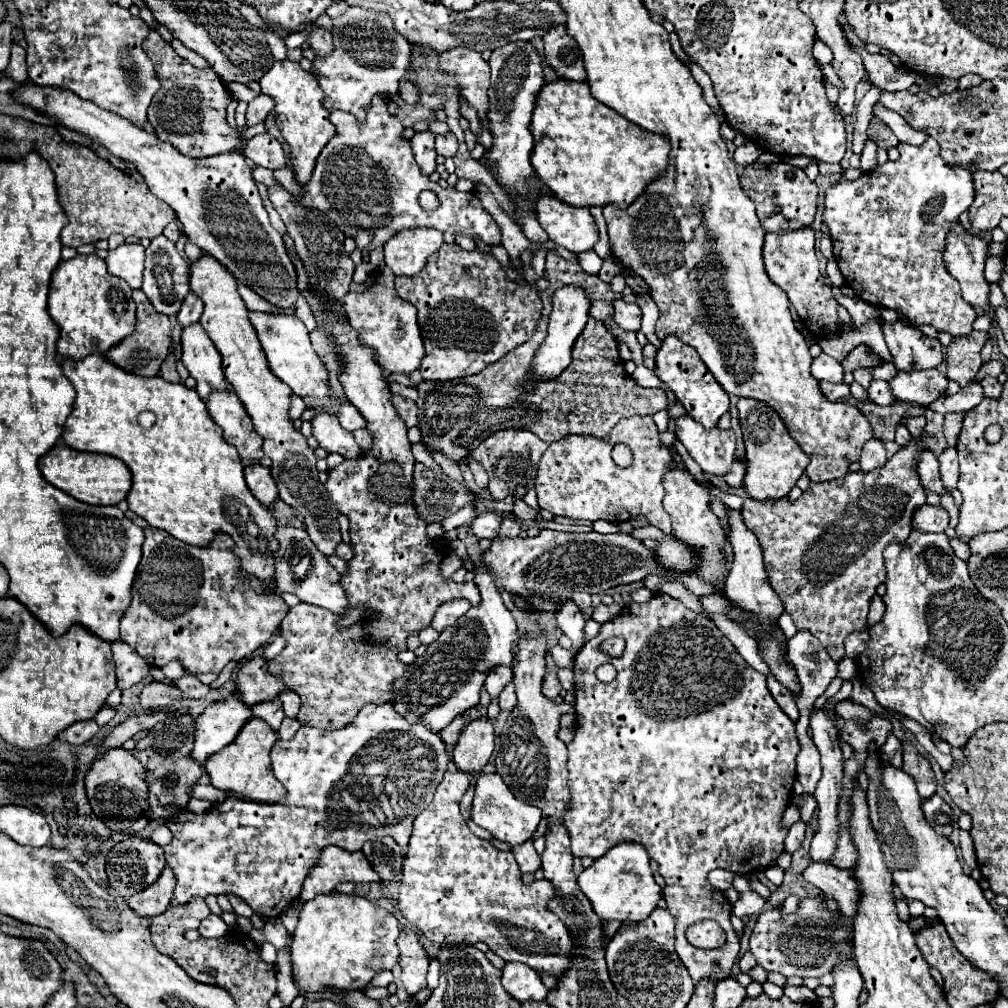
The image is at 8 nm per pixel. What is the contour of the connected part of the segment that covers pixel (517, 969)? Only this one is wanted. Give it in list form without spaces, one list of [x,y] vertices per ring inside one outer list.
[[[506,963],[502,969],[502,987],[520,1003],[528,999],[544,1001],[548,995],[540,975],[524,963]]]

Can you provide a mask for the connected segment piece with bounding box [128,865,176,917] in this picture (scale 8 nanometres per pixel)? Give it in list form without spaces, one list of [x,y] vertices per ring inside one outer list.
[[[166,865],[164,871],[160,873],[160,877],[150,887],[146,887],[144,891],[140,891],[128,899],[128,905],[136,913],[140,913],[140,917],[160,915],[164,909],[170,907],[174,887],[176,887],[176,877],[174,877],[172,869]]]

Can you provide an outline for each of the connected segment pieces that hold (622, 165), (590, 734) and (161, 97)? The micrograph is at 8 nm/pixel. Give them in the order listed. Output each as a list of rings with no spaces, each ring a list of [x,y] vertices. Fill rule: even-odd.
[[[558,79],[544,85],[536,99],[530,131],[534,135],[534,151],[530,161],[532,167],[536,167],[536,175],[560,201],[574,207],[604,207],[608,203],[614,203],[620,209],[628,209],[628,205],[632,205],[632,201],[640,193],[644,193],[648,181],[654,181],[656,177],[660,177],[660,173],[664,173],[664,169],[668,169],[670,141],[664,135],[640,129],[636,123],[596,101],[590,93],[588,81]]]
[[[656,593],[650,597],[648,603],[630,603],[622,609],[618,617],[614,617],[608,623],[602,623],[600,633],[590,639],[574,657],[574,695],[576,695],[576,727],[574,727],[574,739],[568,743],[568,789],[570,789],[570,803],[566,807],[564,815],[564,825],[570,833],[572,839],[572,855],[574,857],[592,857],[598,859],[602,857],[612,845],[622,843],[622,841],[634,841],[642,843],[644,849],[648,851],[650,859],[654,859],[660,865],[660,875],[666,881],[664,887],[664,899],[668,903],[668,911],[676,919],[676,953],[680,961],[688,967],[688,973],[694,983],[698,983],[702,977],[716,977],[716,979],[726,979],[730,977],[730,969],[738,957],[740,941],[738,933],[734,931],[730,923],[730,913],[732,907],[728,899],[722,895],[722,891],[714,889],[708,883],[708,871],[722,867],[740,875],[752,873],[756,869],[774,865],[776,857],[784,851],[784,837],[786,829],[780,827],[780,817],[784,809],[790,803],[792,797],[792,783],[796,779],[796,755],[800,751],[798,737],[794,731],[794,723],[788,719],[788,715],[782,713],[782,709],[776,705],[772,699],[768,687],[766,687],[766,675],[754,671],[736,651],[736,647],[730,643],[730,639],[714,625],[712,619],[708,619],[704,613],[696,613],[688,607],[682,605],[682,601],[666,595],[666,593]],[[610,637],[622,637],[626,641],[626,649],[620,657],[610,657],[602,651],[602,643]],[[610,663],[616,667],[618,675],[612,683],[600,683],[596,679],[596,667]],[[652,713],[688,713],[682,717],[652,717]],[[712,919],[716,921],[724,933],[726,933],[726,943],[718,949],[698,949],[688,943],[686,939],[686,929],[694,925],[696,921]]]
[[[158,31],[148,33],[144,51],[152,59],[162,83],[148,107],[148,121],[152,123],[156,135],[162,141],[172,143],[186,157],[194,159],[234,151],[240,145],[240,131],[230,129],[226,123],[226,107],[232,101],[232,95],[224,87],[222,79],[210,67],[198,69],[180,57]]]

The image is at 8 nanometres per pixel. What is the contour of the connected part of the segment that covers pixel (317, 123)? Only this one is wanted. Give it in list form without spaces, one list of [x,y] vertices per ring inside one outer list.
[[[276,61],[260,79],[262,93],[274,97],[276,107],[276,125],[282,131],[282,137],[288,141],[292,151],[292,165],[296,173],[296,181],[306,183],[310,179],[310,173],[314,169],[316,157],[320,155],[322,147],[334,137],[334,125],[330,123],[330,113],[324,109],[324,93],[320,93],[318,81],[300,67],[296,61]]]

